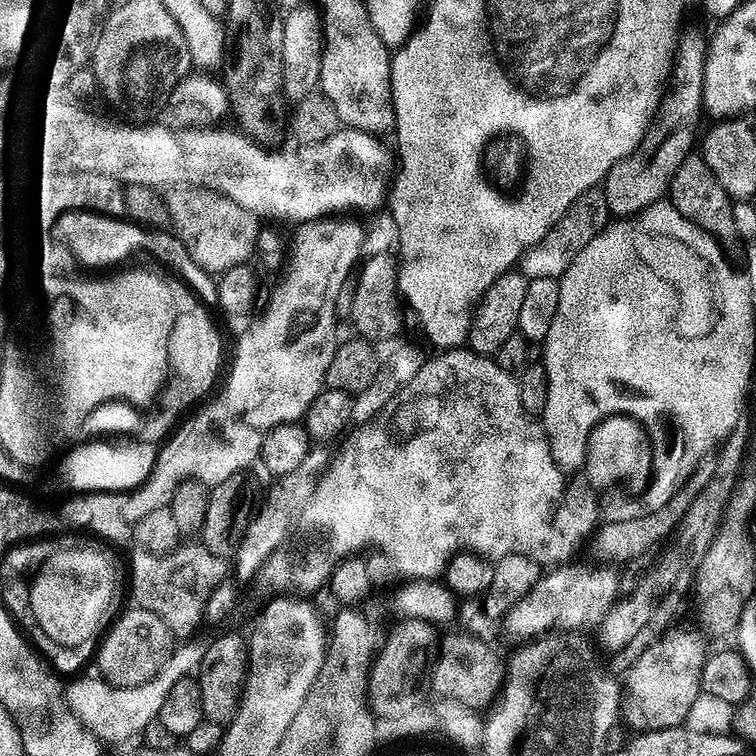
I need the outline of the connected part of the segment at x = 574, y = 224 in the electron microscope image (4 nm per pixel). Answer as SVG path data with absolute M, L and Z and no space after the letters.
M599 187L586 190L574 198L570 210L532 248L527 248L518 261L518 270L529 280L534 278L559 278L574 262L576 255L610 222L608 203Z

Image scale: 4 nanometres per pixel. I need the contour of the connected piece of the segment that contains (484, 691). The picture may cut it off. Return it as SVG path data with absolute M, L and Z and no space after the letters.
M450 636L439 647L430 668L430 680L431 676L432 688L440 698L453 700L467 708L484 710L499 697L506 683L506 664L488 644L472 636Z

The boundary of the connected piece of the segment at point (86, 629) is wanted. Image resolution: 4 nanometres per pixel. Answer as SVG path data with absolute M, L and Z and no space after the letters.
M63 548L46 558L43 566L36 569L31 577L30 606L34 610L34 618L38 618L42 630L46 630L54 642L78 646L95 641L101 635L100 623L116 596L116 564L100 548Z

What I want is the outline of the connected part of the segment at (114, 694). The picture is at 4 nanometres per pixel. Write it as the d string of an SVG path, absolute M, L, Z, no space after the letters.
M165 669L161 670L150 682L134 688L119 688L113 684L107 684L103 678L96 674L93 674L93 676L83 676L69 679L72 681L68 685L66 683L63 685L62 695L64 704L80 719L86 731L104 744L107 744L107 742L110 744L122 744L134 737L137 739L146 730L148 725L159 717L162 710L162 702L166 702L166 694L170 694L170 689L180 681L177 676L172 676L172 672L168 672Z

